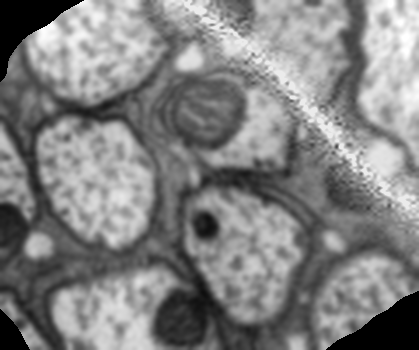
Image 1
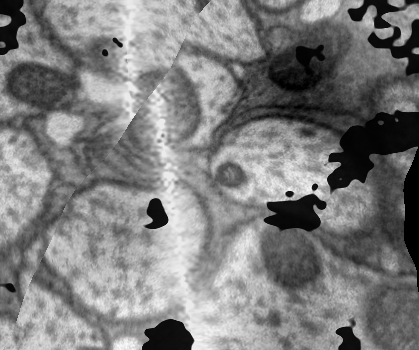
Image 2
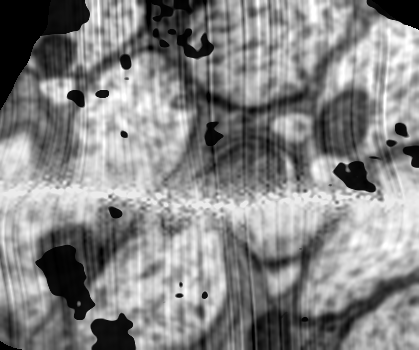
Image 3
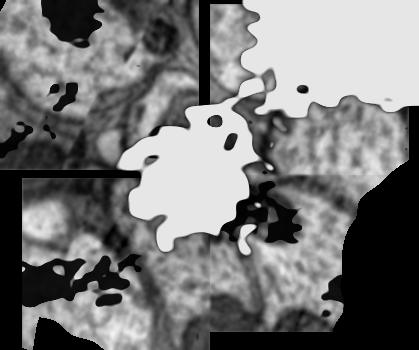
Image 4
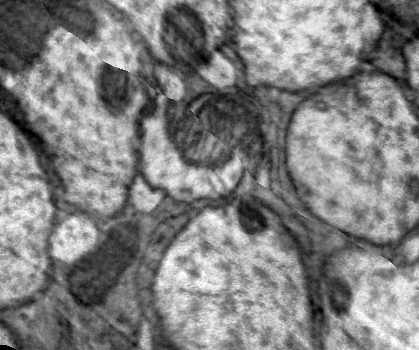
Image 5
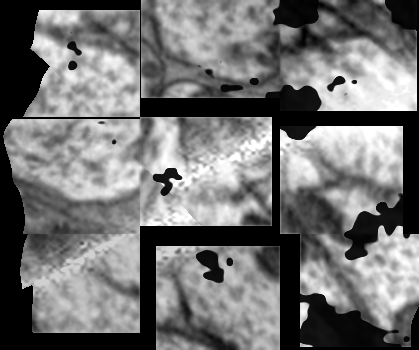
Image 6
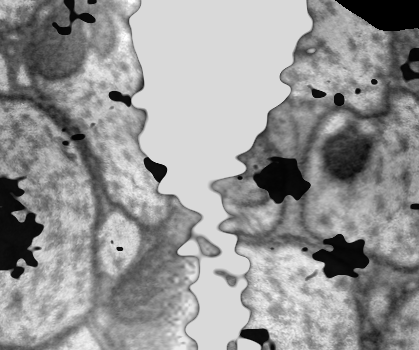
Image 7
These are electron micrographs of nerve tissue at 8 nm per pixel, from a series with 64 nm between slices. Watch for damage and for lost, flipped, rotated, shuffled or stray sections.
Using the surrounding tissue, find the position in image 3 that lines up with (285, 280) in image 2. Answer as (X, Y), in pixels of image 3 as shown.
(50, 235)

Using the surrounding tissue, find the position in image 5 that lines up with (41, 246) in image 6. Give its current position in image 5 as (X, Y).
(80, 302)

